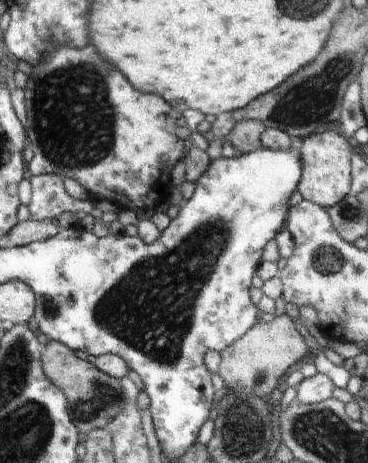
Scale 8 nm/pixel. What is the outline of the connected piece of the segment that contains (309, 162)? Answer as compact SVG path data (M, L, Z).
M320 130L297 143L299 154L304 160L304 176L301 178L299 194L304 200L326 208L340 204L349 192L349 142L337 132Z

